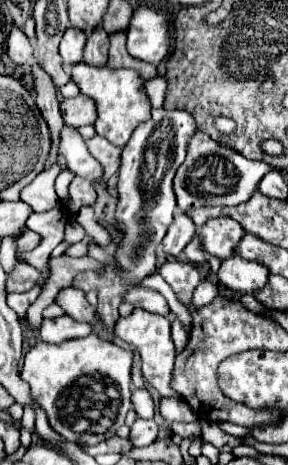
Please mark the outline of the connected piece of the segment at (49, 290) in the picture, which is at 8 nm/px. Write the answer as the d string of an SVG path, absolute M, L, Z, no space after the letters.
M60 256L60 258L52 258L50 260L50 270L52 270L52 276L50 280L44 284L42 288L42 294L40 298L28 308L28 322L32 328L40 328L40 322L42 322L42 310L46 306L50 306L56 298L56 294L70 286L72 284L72 278L82 272L82 270L93 270L98 273L102 273L104 265L92 258L72 258L72 256Z

